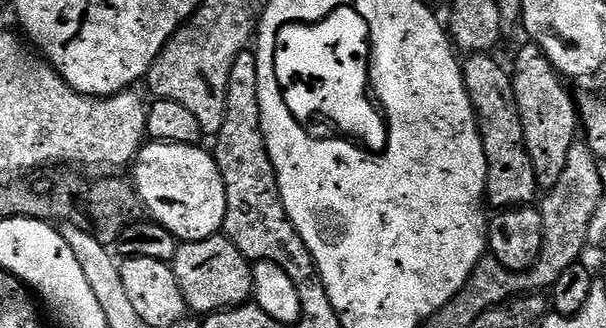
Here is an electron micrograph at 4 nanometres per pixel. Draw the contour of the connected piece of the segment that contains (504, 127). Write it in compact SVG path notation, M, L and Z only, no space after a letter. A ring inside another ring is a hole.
M489 53L470 54L461 69L465 88L473 102L477 128L483 141L483 153L487 157L485 198L488 206L493 209L527 207L539 195L535 169L531 165L523 137L523 121L519 117L519 105L515 101L512 74L508 70L505 72L504 65L499 60L492 59L493 57Z

